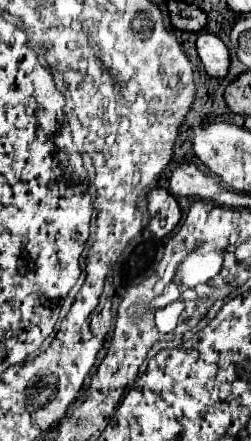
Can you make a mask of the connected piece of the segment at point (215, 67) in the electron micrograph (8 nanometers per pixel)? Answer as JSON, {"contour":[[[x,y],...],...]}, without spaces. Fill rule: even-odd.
{"contour":[[[201,32],[197,36],[197,54],[211,78],[223,78],[229,70],[229,50],[217,34]]]}

